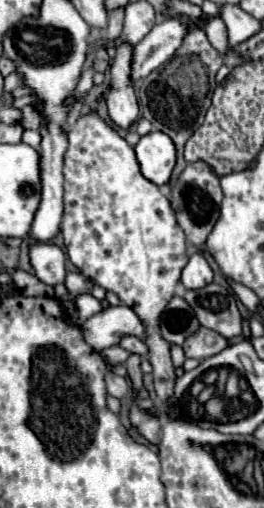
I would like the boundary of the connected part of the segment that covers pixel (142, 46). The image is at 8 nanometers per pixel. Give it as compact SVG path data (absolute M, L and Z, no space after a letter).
M166 19L152 27L152 31L134 45L134 61L130 63L130 81L136 83L148 77L154 69L164 65L180 47L186 35L188 21Z

